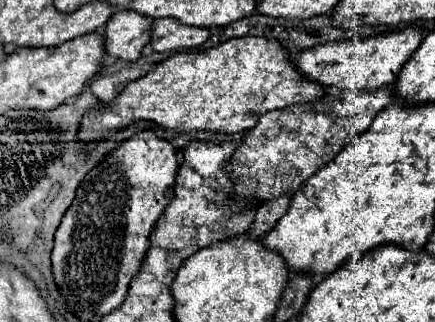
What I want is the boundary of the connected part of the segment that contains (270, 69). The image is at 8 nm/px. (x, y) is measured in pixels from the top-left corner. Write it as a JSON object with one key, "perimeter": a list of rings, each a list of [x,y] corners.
{"perimeter":[[[237,37],[217,47],[205,51],[189,51],[189,53],[175,53],[169,59],[161,61],[151,69],[145,77],[131,81],[125,89],[111,101],[101,103],[99,109],[89,109],[81,123],[77,141],[95,143],[105,141],[113,131],[121,131],[135,121],[153,121],[161,129],[175,131],[175,133],[197,133],[197,131],[211,131],[211,133],[241,133],[249,127],[255,127],[257,119],[269,111],[279,107],[295,105],[295,103],[311,103],[323,97],[325,89],[303,75],[297,75],[297,69],[289,57],[289,53],[279,45],[279,41],[269,41],[263,37]]]}

